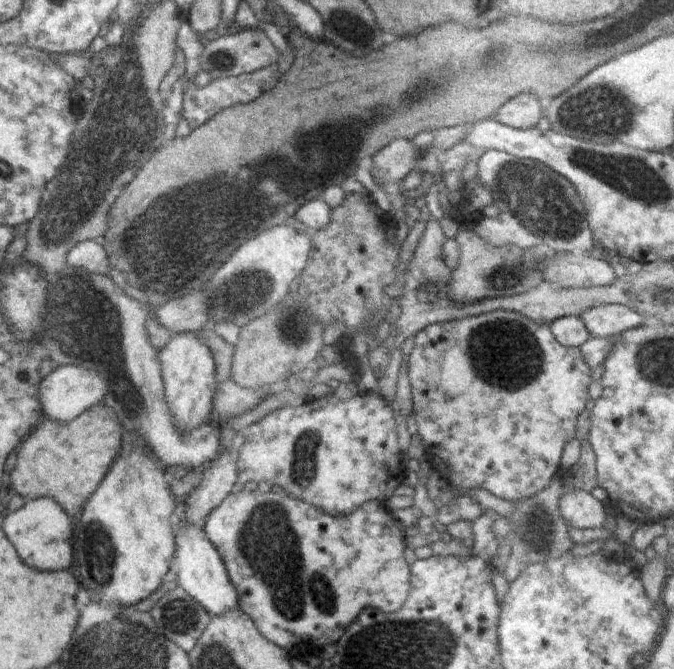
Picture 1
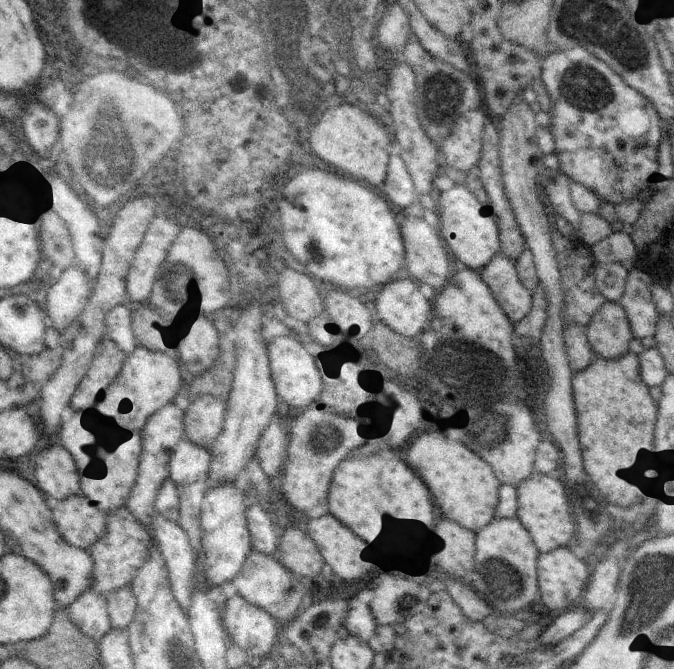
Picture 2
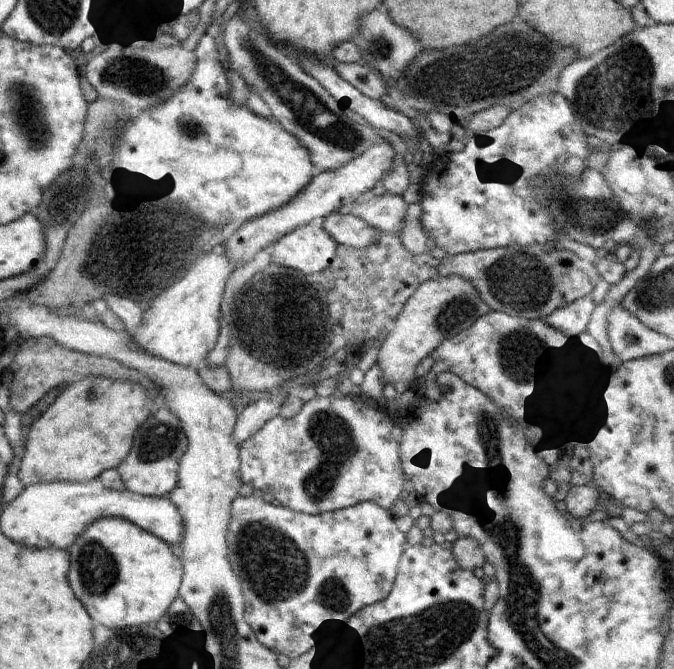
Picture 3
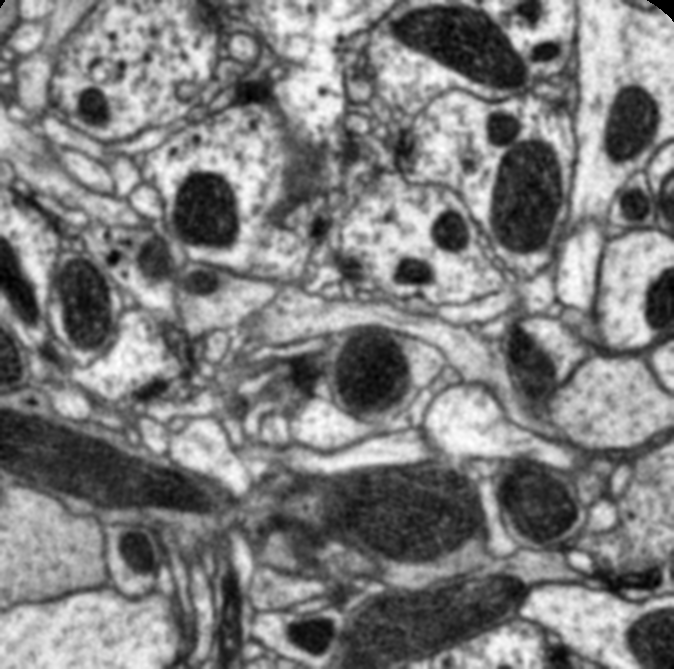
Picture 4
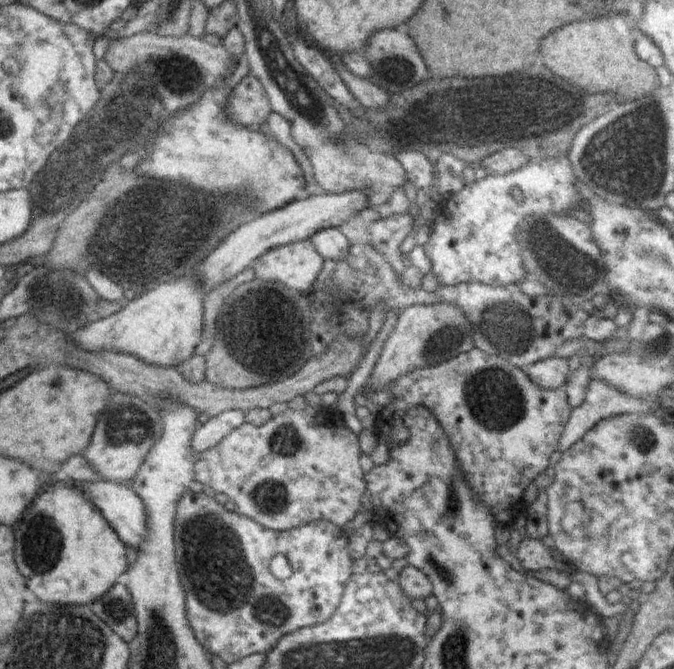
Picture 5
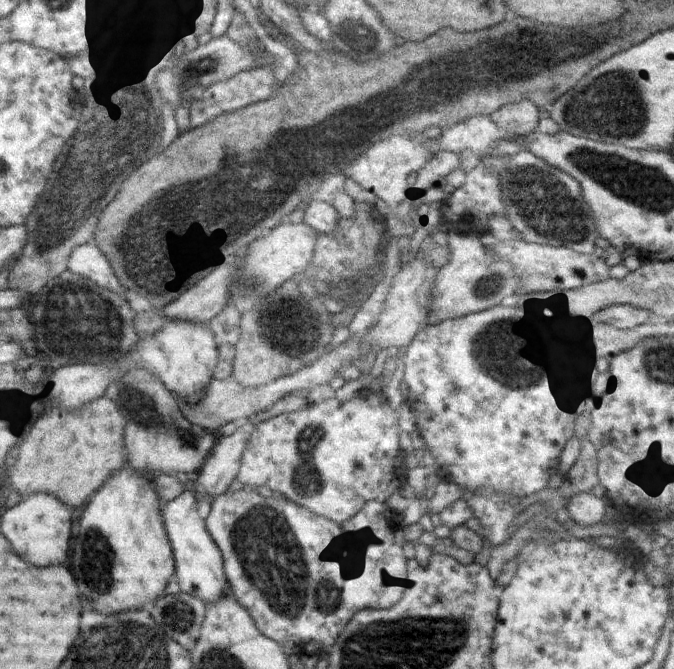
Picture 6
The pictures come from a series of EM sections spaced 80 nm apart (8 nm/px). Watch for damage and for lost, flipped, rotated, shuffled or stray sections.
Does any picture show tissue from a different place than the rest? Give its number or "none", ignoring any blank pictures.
2

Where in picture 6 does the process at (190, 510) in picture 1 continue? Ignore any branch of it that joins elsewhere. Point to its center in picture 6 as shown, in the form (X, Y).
(214, 479)

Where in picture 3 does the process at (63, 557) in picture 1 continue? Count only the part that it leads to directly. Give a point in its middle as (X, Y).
(53, 514)

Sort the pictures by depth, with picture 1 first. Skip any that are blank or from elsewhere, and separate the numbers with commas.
1, 6, 4, 5, 3

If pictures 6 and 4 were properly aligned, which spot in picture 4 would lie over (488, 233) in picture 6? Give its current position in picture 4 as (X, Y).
(155, 324)

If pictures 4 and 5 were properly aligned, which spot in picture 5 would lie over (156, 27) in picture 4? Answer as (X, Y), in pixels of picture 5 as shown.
(621, 534)

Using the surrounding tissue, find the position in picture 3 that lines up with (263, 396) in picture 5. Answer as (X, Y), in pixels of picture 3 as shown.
(292, 387)

